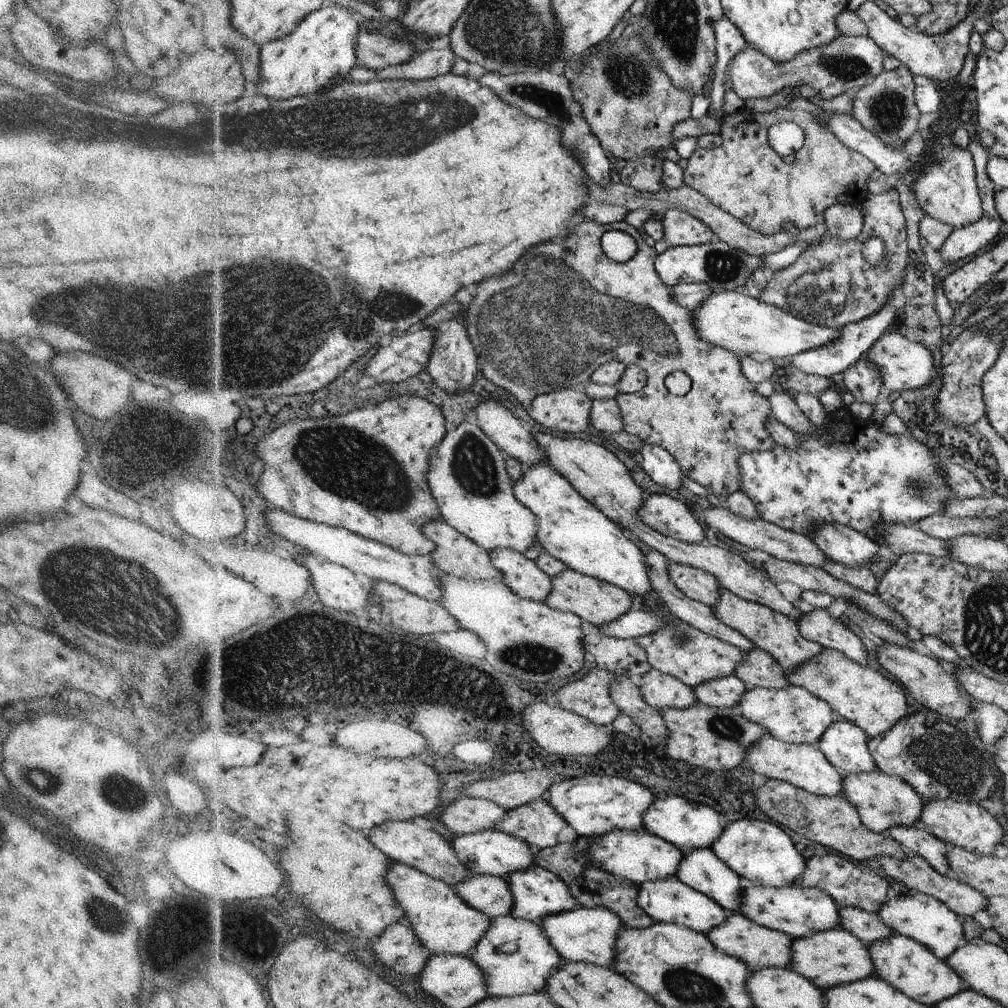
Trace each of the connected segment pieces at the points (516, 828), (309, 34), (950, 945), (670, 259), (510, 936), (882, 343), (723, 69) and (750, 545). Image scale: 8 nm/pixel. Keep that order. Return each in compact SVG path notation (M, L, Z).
M538 799L507 810L504 819L494 826L500 832L519 837L529 845L534 844L536 848L543 849L558 844L558 833L566 824L567 821L546 799Z
M328 3L322 10L313 12L300 28L282 40L266 43L260 49L260 80L252 91L274 100L292 100L299 96L307 97L322 91L339 87L340 82L350 79L350 72L358 64L359 36L364 19L356 19L355 11L342 4Z
M916 892L900 894L892 897L879 910L884 924L888 925L895 933L920 941L920 944L931 949L940 960L947 960L959 947L965 945L964 928L958 920L958 915L948 910L948 905L936 897Z
M714 239L702 245L669 246L658 254L655 269L660 280L669 287L680 283L700 283L711 285L713 291L742 292L752 273L758 268L765 268L766 259L764 256L746 254L740 248L732 248L726 242Z
M507 914L493 920L486 934L470 952L487 979L488 997L536 994L547 986L552 972L564 962L544 929L530 920Z
M887 331L875 343L872 348L863 355L872 364L876 364L882 379L882 384L892 392L902 392L924 388L932 382L934 375L934 353L923 344L910 342L903 331L900 333Z
M726 16L722 20L718 20L714 24L714 32L717 40L717 63L713 86L711 89L711 99L709 110L710 116L716 118L716 120L722 119L724 116L724 110L722 110L722 104L724 104L724 95L726 88L724 87L727 79L727 70L730 64L730 60L742 52L744 48L748 48L750 44L746 42L746 38L742 36L742 32L737 26L730 22Z
M708 502L702 503L703 507L695 506L691 508L692 512L699 520L704 520L704 524L707 524L712 530L719 530L728 539L746 546L748 549L761 550L774 556L774 558L782 559L783 561L793 562L794 564L803 564L808 566L817 566L822 568L826 564L834 564L832 558L828 558L814 541L803 534L794 532L792 530L786 530L782 526L776 526L764 519L760 520L746 520L742 516L736 516L732 514L730 510L717 505L711 506Z

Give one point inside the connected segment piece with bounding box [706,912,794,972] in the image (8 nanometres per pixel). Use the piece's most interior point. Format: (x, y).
(759, 947)

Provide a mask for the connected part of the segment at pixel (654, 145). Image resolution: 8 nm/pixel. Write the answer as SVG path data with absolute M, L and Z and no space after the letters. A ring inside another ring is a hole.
M637 33L629 38L620 36L615 42L605 39L598 46L599 48L593 50L587 57L580 55L566 61L563 73L570 82L576 102L582 106L582 114L591 132L598 137L602 148L611 159L620 158L626 162L640 160L642 156L654 156L660 159L660 152L673 148L675 144L672 138L674 126L685 124L690 117L695 93L680 88L671 80L671 77L664 72L660 60L656 60L656 54L652 52L651 45L648 44L648 40L644 40L644 36L638 36Z

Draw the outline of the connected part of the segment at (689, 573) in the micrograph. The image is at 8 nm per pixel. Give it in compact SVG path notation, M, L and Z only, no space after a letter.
M674 562L670 564L667 573L684 596L709 607L718 604L720 584L713 574L690 565Z

